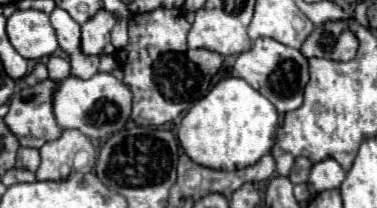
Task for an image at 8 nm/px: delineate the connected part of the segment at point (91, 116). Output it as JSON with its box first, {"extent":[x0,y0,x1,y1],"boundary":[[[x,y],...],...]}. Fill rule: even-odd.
{"extent":[53,73,133,139],"boundary":[[[97,73],[93,79],[77,79],[67,77],[57,87],[57,95],[53,95],[53,111],[61,129],[79,129],[91,139],[107,139],[127,127],[131,121],[131,101],[133,93],[129,85],[113,77],[111,73]]]}

